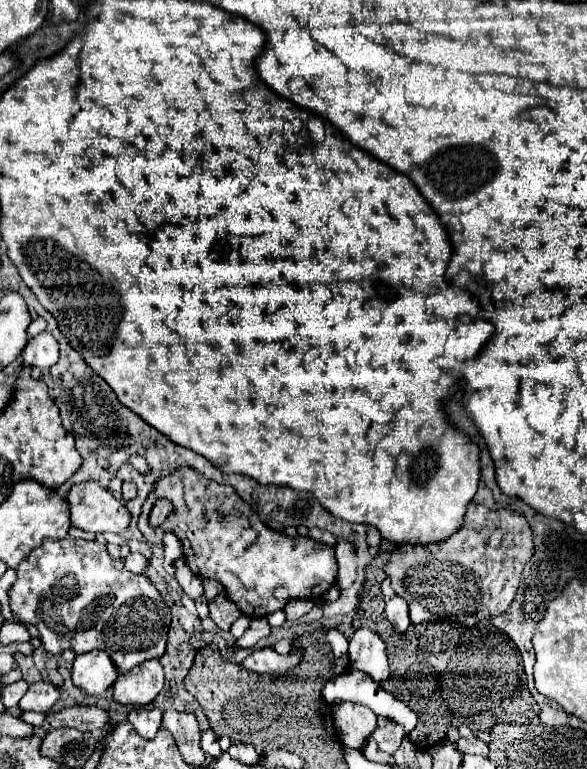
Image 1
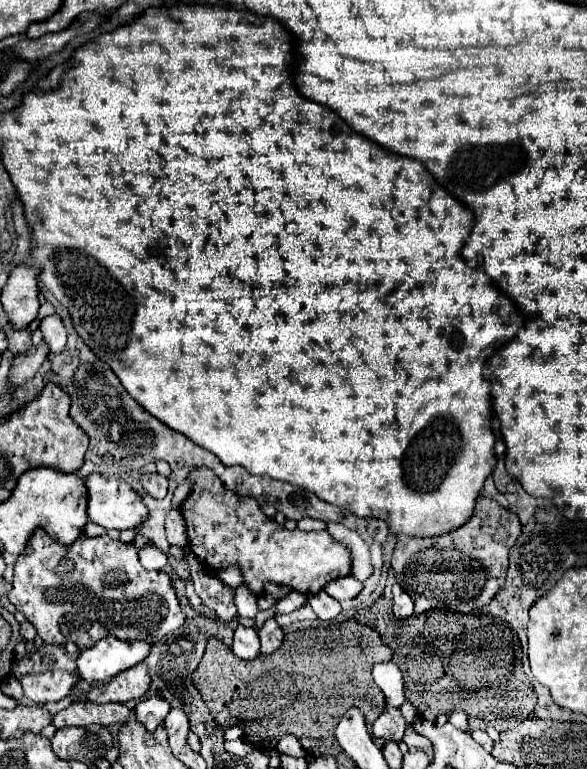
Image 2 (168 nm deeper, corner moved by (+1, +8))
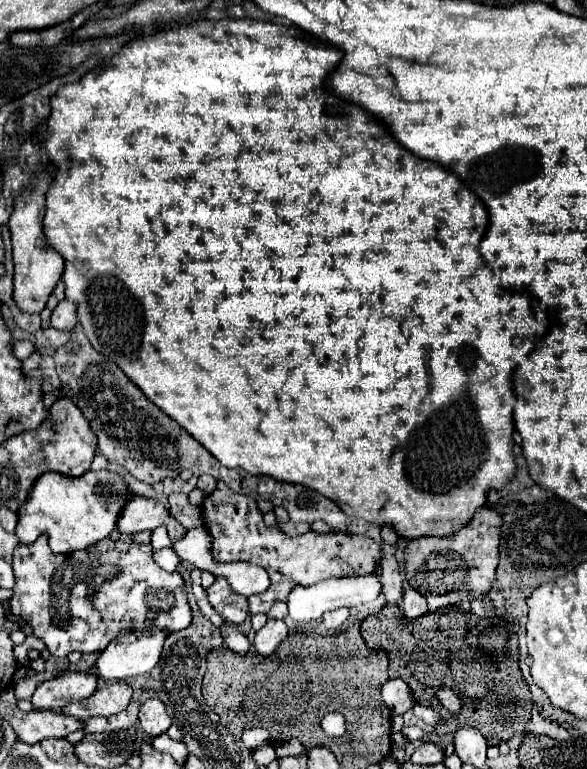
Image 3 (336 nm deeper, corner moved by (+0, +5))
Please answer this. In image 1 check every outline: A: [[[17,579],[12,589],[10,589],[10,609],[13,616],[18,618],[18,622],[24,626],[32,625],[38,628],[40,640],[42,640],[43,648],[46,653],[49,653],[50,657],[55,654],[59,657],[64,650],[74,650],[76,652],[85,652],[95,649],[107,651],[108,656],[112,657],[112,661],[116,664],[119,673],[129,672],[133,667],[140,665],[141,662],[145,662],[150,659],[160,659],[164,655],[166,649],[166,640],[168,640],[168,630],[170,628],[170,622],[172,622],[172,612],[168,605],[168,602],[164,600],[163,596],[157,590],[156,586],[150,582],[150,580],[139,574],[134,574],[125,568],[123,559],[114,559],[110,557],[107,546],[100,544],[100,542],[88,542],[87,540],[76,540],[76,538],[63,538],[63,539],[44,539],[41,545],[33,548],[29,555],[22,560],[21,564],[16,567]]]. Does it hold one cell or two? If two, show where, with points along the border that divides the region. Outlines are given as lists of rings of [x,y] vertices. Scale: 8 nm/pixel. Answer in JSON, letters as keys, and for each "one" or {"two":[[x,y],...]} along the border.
{"A":"one"}

